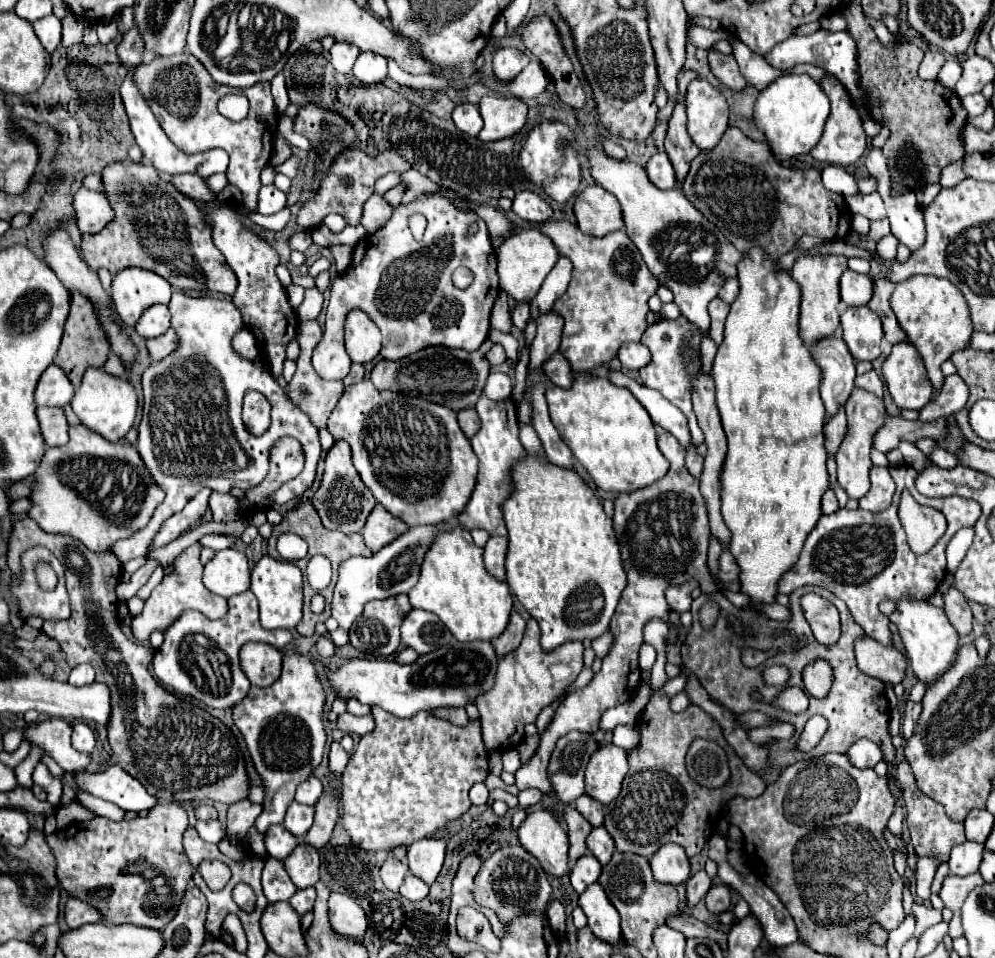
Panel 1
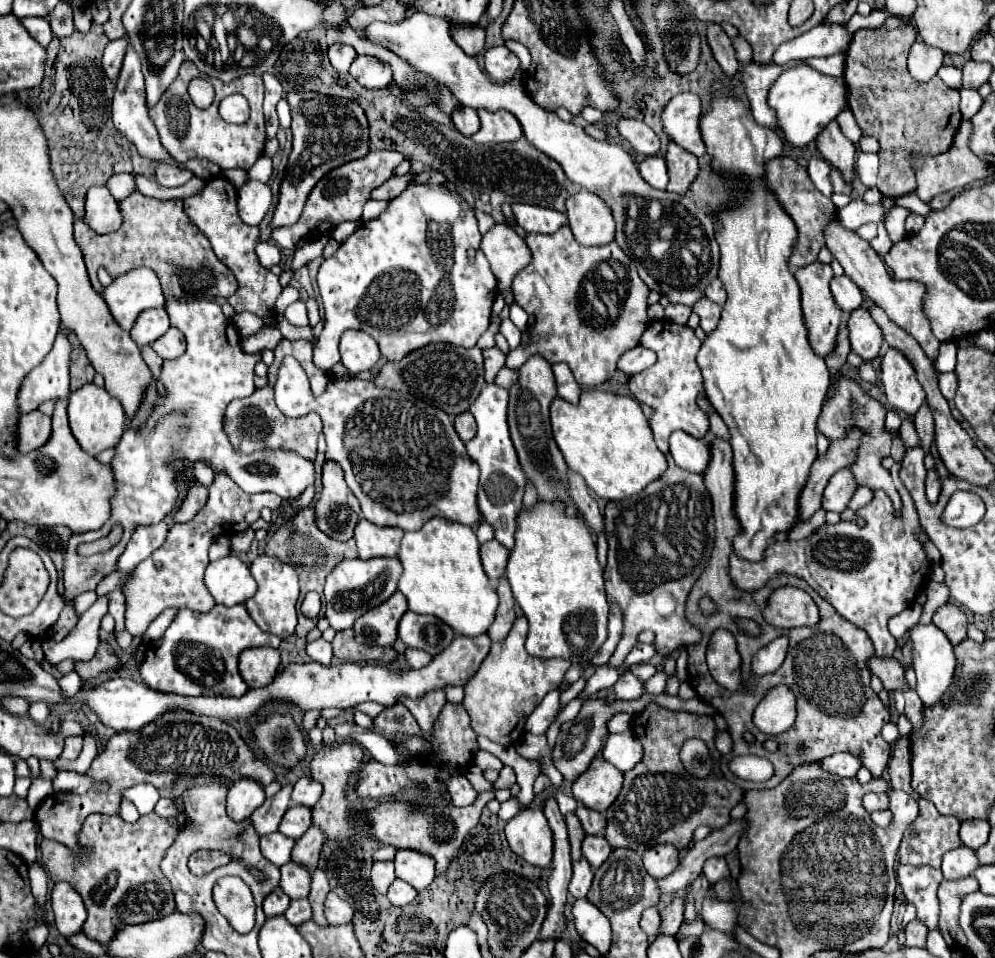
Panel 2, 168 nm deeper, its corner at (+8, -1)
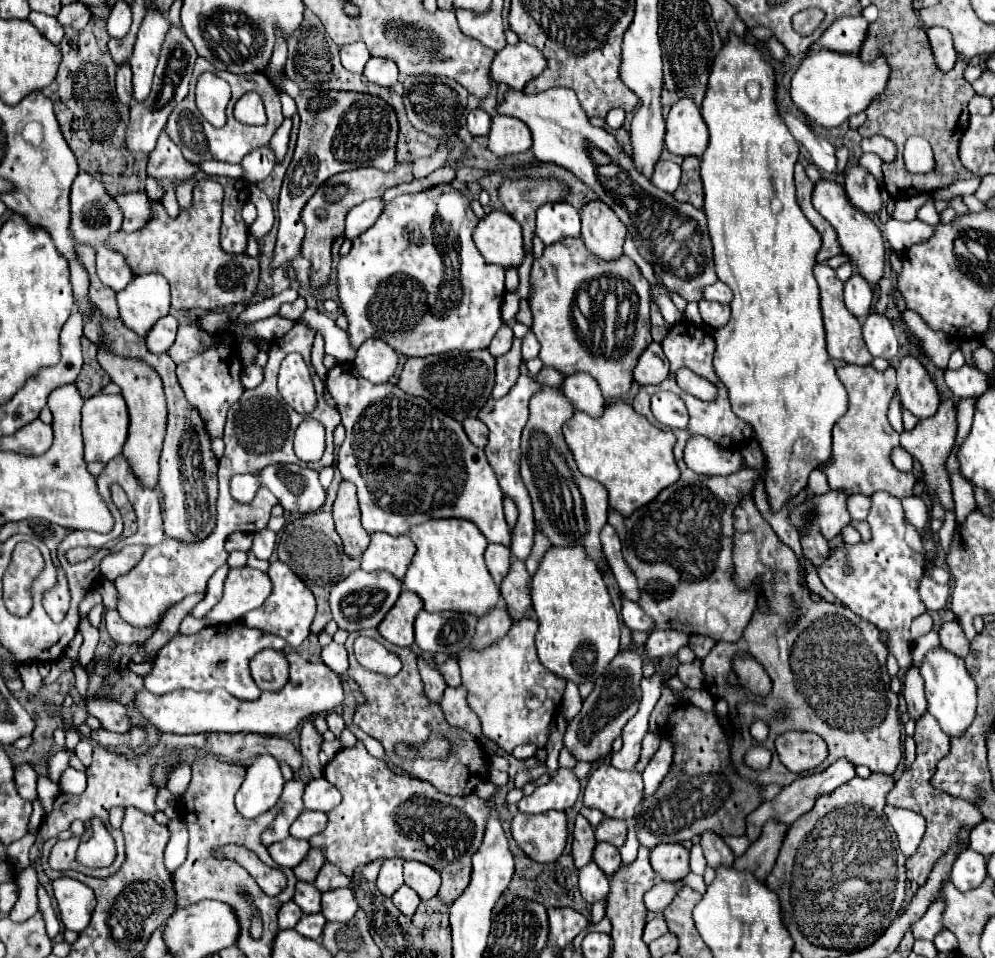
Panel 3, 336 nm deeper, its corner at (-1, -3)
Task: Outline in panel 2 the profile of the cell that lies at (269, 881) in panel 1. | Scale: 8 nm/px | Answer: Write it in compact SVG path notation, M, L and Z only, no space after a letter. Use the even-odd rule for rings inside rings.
M274 888L274 892L270 892L266 898L264 898L264 914L270 918L270 916L278 916L278 914L284 914L286 906L290 904L290 898L286 898L284 890L282 888Z

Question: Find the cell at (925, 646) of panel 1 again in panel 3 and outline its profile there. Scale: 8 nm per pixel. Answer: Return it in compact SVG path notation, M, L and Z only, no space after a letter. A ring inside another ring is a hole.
M935 648L935 652L925 656L921 676L925 678L929 714L937 718L941 730L949 738L963 736L975 718L975 706L977 706L977 686L971 674L965 670L965 662L959 660L957 656L951 656L951 652L943 652L943 648Z

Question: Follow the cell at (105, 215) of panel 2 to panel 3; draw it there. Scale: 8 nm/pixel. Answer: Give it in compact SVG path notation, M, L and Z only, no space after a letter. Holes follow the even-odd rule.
M145 192L119 194L119 196L115 196L115 200L123 208L123 216L125 216L123 230L125 232L135 232L151 220L151 202Z

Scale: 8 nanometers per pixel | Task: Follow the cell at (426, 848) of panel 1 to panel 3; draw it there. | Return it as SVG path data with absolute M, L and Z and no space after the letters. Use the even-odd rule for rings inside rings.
M405 862L405 884L413 888L421 900L429 900L439 892L439 872L423 862Z

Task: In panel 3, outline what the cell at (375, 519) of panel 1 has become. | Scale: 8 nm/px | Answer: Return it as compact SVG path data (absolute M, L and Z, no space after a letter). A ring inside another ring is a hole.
M371 534L371 544L361 556L361 568L365 572L385 570L393 574L397 580L403 580L411 560L415 556L415 544L409 536L387 536L387 534Z

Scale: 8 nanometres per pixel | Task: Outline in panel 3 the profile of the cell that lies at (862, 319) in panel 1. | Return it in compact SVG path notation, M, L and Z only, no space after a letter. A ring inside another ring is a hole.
M869 314L863 324L863 340L873 356L891 360L897 356L897 336L893 324L883 314Z

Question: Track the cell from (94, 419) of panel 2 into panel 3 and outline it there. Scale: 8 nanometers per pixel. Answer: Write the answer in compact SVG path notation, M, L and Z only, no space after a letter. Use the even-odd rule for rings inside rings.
M97 394L83 404L83 440L85 440L85 462L103 462L107 464L111 458L115 458L127 440L127 426L129 426L129 416L127 416L127 406L123 396L105 396Z

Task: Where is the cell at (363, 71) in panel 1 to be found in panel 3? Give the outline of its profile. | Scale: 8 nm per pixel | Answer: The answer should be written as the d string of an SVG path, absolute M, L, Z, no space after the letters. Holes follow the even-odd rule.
M369 58L363 74L367 76L367 80L371 80L371 82L375 82L379 86L393 86L397 82L399 70L397 70L397 64L393 60Z

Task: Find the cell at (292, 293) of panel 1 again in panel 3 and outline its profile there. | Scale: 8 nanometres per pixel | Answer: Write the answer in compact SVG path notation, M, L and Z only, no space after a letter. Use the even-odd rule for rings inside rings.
M297 298L295 302L291 302L291 304L283 304L281 308L279 308L279 316L283 316L283 318L289 318L289 320L297 320L303 312L305 312L305 298Z

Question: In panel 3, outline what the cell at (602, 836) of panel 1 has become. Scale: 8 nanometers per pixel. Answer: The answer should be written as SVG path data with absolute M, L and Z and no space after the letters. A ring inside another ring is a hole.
M599 842L599 844L595 846L593 860L595 860L595 864L597 864L607 876L613 876L615 870L621 866L619 850L617 850L613 844L607 844L607 842Z

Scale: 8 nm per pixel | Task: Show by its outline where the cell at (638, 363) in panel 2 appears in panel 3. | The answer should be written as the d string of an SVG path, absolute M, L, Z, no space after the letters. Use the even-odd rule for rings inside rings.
M651 342L637 362L635 380L647 386L647 384L661 384L667 376L669 376L669 364L667 358L663 356L661 344Z

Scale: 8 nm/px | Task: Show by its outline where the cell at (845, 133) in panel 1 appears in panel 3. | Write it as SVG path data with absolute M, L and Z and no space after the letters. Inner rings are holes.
M853 166L845 174L845 190L855 208L865 214L879 214L883 208L877 180L863 168Z

